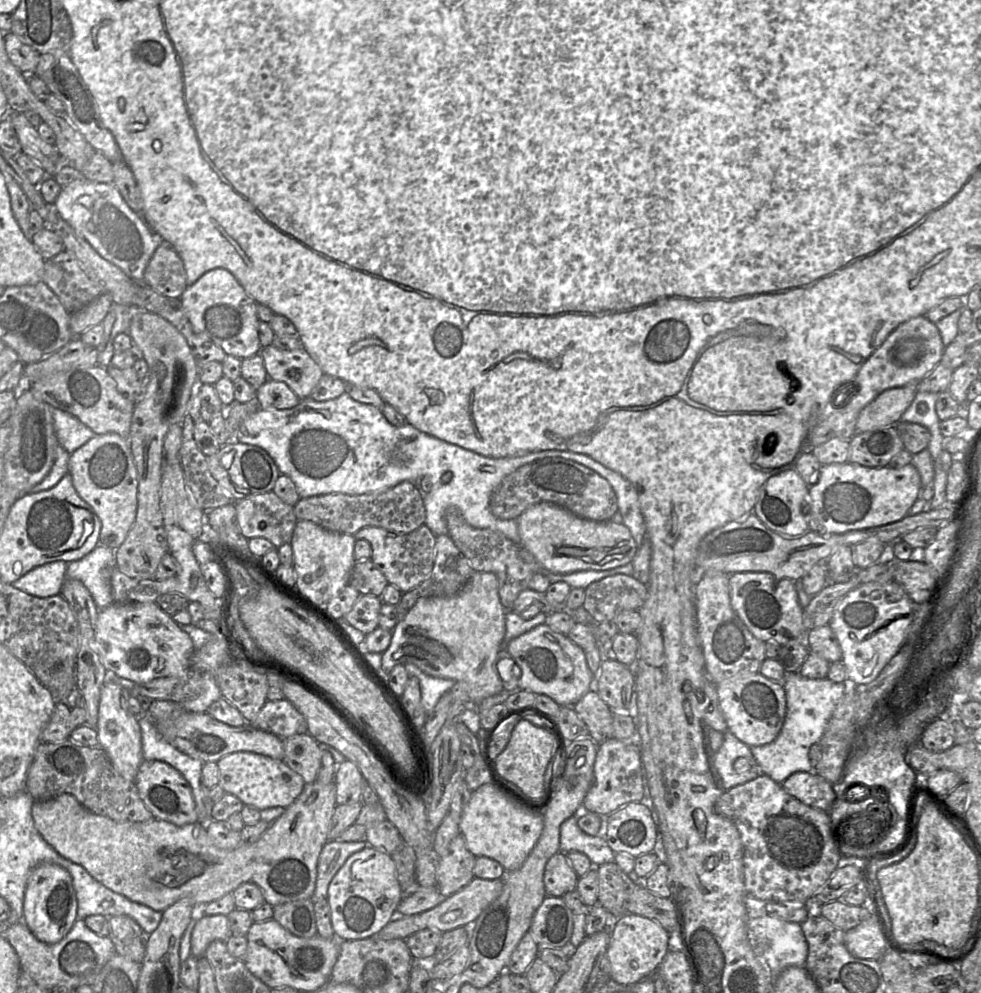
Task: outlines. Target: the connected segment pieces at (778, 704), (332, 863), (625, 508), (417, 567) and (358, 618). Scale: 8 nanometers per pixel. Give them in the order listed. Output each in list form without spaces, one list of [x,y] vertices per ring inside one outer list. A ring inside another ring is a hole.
[[[760,672],[738,674],[716,685],[719,705],[730,731],[749,747],[769,744],[779,735],[786,716],[783,683],[777,683]]]
[[[337,840],[327,841],[318,858],[316,885],[311,897],[313,902],[327,899],[328,887],[345,861],[355,852],[367,846],[367,842],[341,842]]]
[[[541,450],[538,452],[547,453],[546,457],[560,457],[579,463],[605,478],[616,494],[618,512],[621,513],[623,518],[622,523],[630,530],[637,548],[642,545],[646,537],[646,525],[640,507],[638,492],[629,480],[582,453],[563,450]]]
[[[422,525],[410,533],[395,533],[381,527],[368,526],[354,534],[356,540],[364,539],[372,547],[370,560],[384,574],[388,582],[402,593],[417,587],[431,575],[435,560],[436,536]]]
[[[360,595],[352,609],[342,619],[367,635],[378,627],[381,605],[380,597]]]

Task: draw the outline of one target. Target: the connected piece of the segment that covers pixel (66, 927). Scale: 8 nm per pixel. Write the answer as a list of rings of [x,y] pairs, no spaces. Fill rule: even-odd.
[[[39,864],[26,886],[22,921],[39,941],[55,944],[66,936],[77,919],[77,898],[69,872],[57,864]]]

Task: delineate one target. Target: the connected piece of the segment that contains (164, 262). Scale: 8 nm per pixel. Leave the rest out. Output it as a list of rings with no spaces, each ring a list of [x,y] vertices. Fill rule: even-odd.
[[[161,243],[144,272],[143,283],[159,294],[180,299],[187,288],[186,271],[178,253],[167,243]]]

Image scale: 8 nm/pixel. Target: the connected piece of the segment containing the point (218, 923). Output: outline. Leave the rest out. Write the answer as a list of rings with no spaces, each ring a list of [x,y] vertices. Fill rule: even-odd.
[[[199,910],[199,918],[191,935],[191,953],[196,958],[204,957],[209,944],[215,940],[226,941],[231,931],[226,915],[204,915]]]

